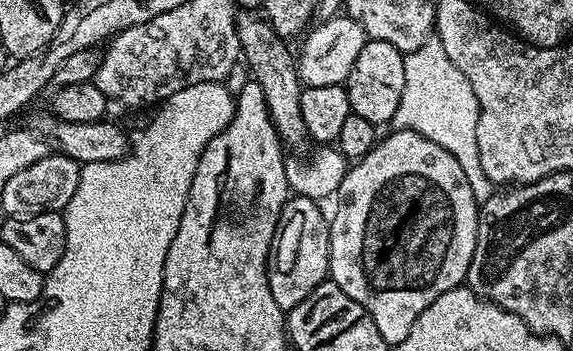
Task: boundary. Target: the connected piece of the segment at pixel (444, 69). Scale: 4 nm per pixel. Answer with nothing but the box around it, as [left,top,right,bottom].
[388,40,495,202]

